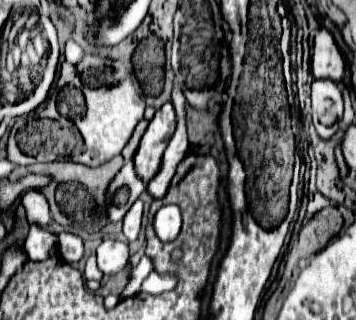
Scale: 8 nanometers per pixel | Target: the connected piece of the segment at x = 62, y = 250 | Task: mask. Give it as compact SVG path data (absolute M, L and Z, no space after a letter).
M61 232L59 236L59 256L65 262L79 262L83 258L83 240L77 234Z

